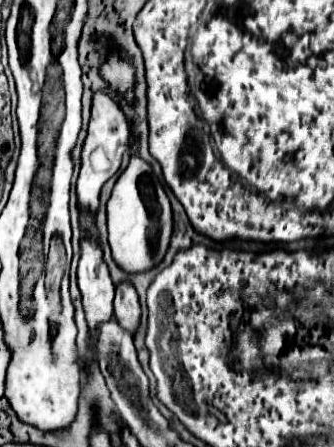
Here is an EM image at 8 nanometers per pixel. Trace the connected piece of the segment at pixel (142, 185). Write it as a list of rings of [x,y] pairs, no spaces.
[[[131,129],[129,139],[129,165],[119,175],[111,197],[107,201],[107,231],[109,231],[109,247],[113,261],[129,275],[143,273],[153,267],[157,267],[167,253],[171,231],[173,231],[173,213],[171,203],[165,195],[163,185],[155,177],[151,165],[143,159],[139,159],[139,153],[135,147],[139,145],[139,139],[135,139],[135,131]]]

